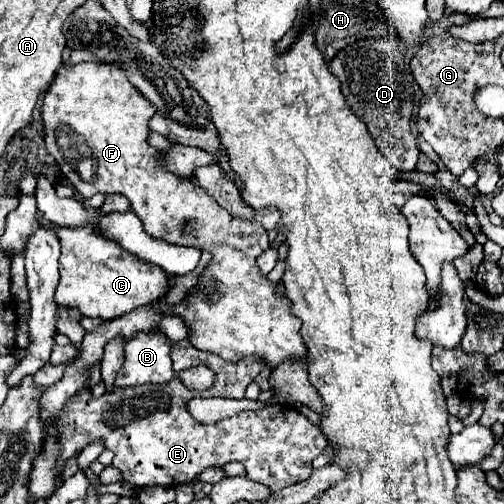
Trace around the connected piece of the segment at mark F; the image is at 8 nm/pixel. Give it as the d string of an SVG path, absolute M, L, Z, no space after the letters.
M85 61L61 65L43 97L43 143L61 173L85 199L95 193L121 193L129 199L131 211L141 219L145 233L151 237L211 251L213 259L201 275L209 295L203 299L195 291L189 305L179 303L177 307L153 303L87 333L79 345L77 359L65 369L63 379L51 385L43 395L45 421L61 411L69 397L85 389L87 367L101 361L107 341L119 335L129 339L137 331L157 329L163 313L181 315L191 333L189 341L197 349L215 353L225 361L239 363L245 357L255 357L269 371L275 371L289 359L311 363L307 345L299 333L301 319L291 313L291 301L279 295L279 283L269 281L257 267L257 257L267 249L267 233L261 231L257 223L231 217L213 197L205 195L195 181L157 167L155 149L147 145L149 119L155 111L157 107L129 81L127 69L115 63Z

